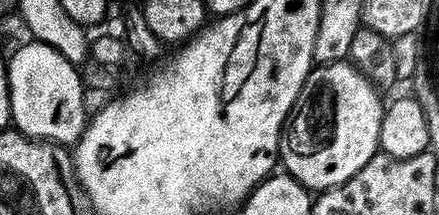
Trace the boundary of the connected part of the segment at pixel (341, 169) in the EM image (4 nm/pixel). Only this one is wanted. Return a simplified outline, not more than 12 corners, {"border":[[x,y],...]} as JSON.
{"border":[[347,60],[316,65],[280,135],[309,191],[380,147],[385,102]]}

